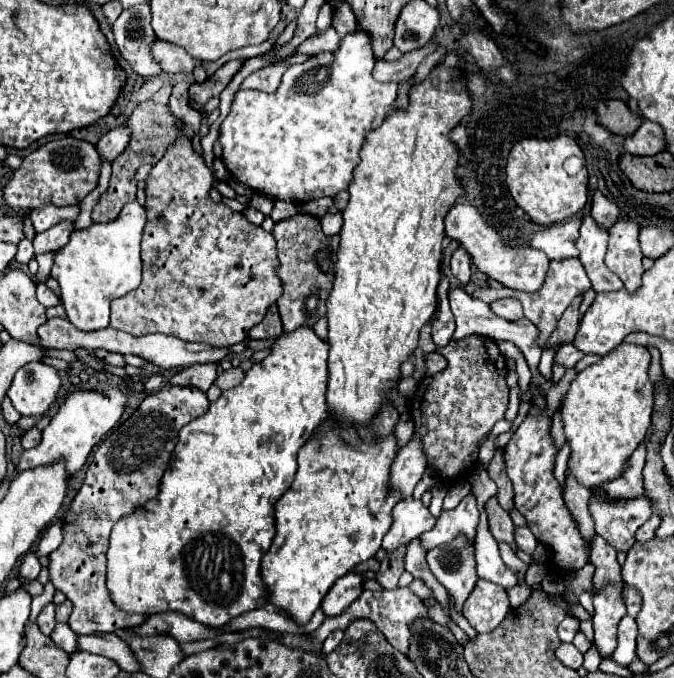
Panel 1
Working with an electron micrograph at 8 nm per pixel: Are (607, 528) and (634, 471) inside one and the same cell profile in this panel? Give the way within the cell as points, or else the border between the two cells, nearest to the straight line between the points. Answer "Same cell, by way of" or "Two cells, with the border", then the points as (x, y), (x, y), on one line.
Two cells, with the border (599, 491), (601, 495), (604, 495), (606, 498), (609, 499), (630, 499), (637, 498), (638, 496), (642, 496), (642, 494), (645, 494)

